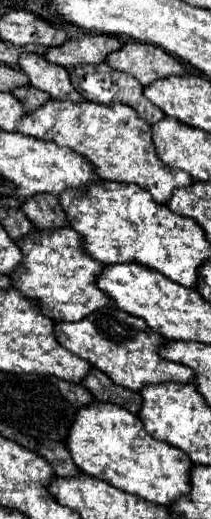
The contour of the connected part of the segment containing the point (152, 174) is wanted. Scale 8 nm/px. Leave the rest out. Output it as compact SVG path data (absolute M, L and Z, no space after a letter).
M49 100L45 106L41 106L41 110L25 114L21 124L17 124L17 132L41 140L51 140L57 146L65 146L81 154L95 168L99 178L137 184L149 190L153 200L159 204L165 204L175 188L183 188L193 182L189 174L183 170L173 170L157 158L151 140L151 126L125 104L73 104L69 100Z

